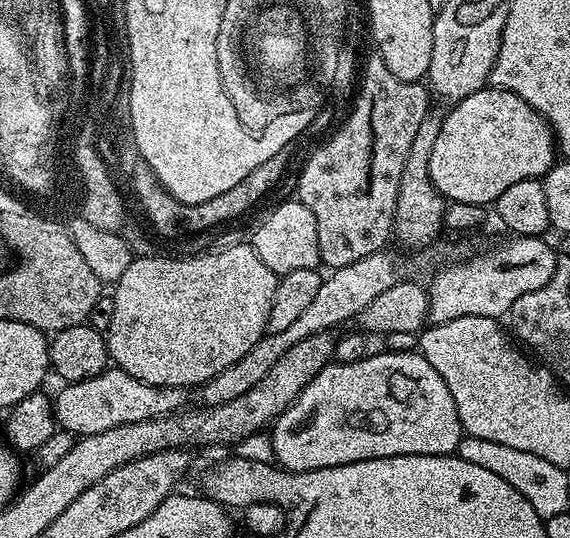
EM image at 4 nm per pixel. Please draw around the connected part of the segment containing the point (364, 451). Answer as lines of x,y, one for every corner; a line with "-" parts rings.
417,349
373,354
350,363
330,361
271,424
273,459
284,470
310,471
383,457
451,455
456,452
463,437
459,409
455,409
455,397
451,397
447,381
439,377
431,361
424,359

